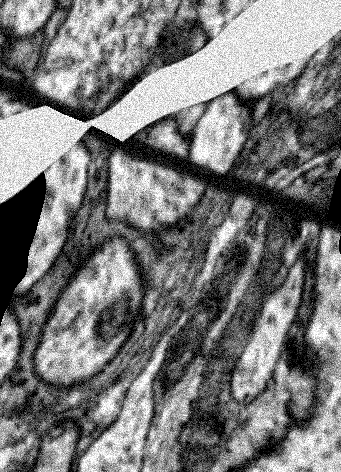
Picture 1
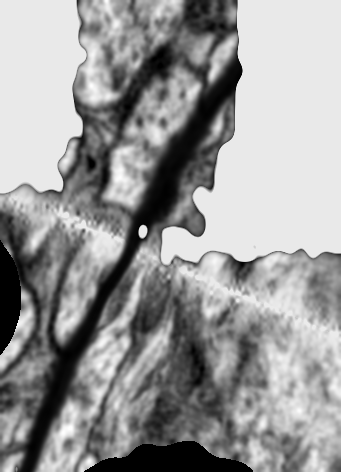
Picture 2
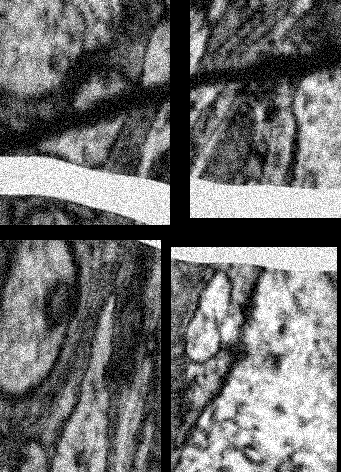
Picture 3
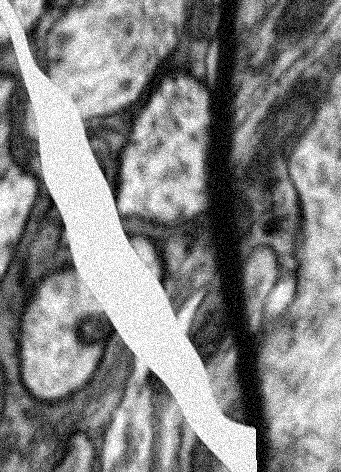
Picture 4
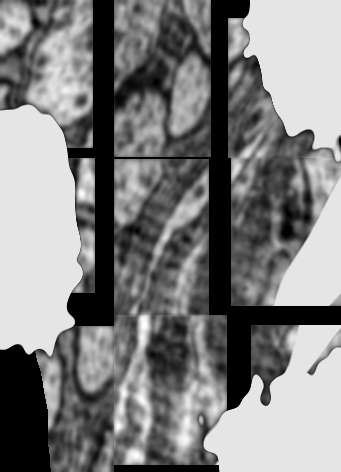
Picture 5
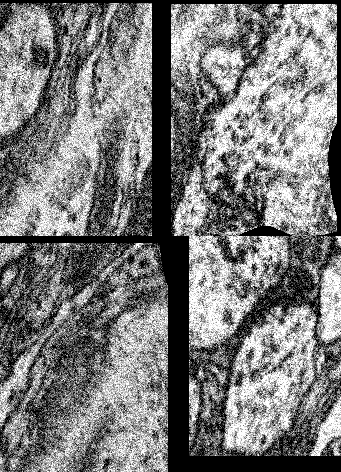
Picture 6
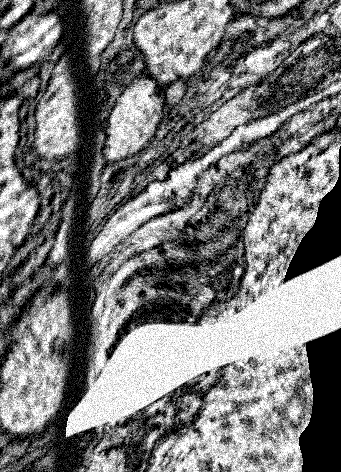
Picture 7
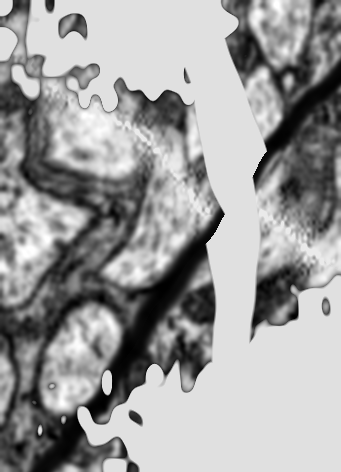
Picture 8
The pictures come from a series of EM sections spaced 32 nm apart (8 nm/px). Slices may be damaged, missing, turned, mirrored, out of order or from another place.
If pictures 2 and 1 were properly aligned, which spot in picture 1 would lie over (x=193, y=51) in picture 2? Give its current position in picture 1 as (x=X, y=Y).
(x=183, y=119)

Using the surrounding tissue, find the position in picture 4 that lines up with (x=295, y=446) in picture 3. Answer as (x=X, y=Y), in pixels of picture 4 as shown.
(x=298, y=434)

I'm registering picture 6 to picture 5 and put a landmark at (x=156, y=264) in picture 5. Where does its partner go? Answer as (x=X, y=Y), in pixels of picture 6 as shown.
(x=113, y=13)

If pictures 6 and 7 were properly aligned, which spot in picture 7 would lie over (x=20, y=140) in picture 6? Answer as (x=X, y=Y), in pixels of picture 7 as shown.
(x=43, y=435)

